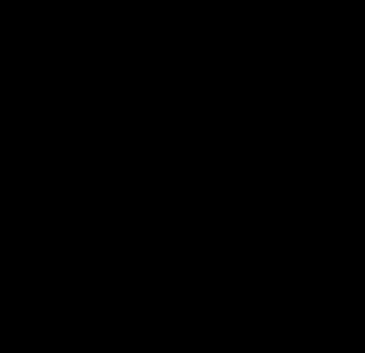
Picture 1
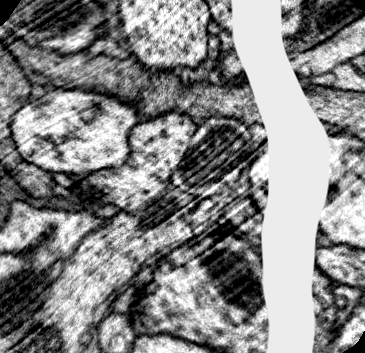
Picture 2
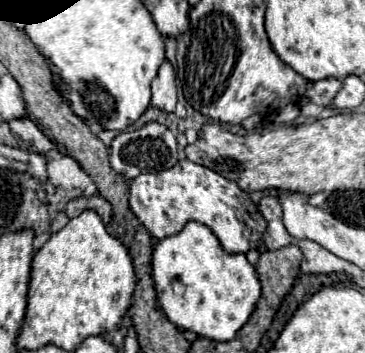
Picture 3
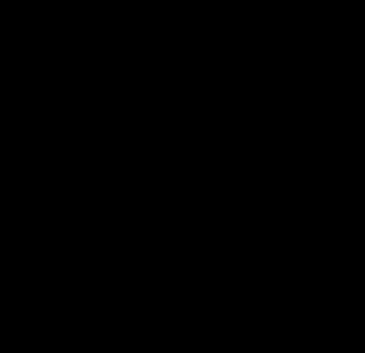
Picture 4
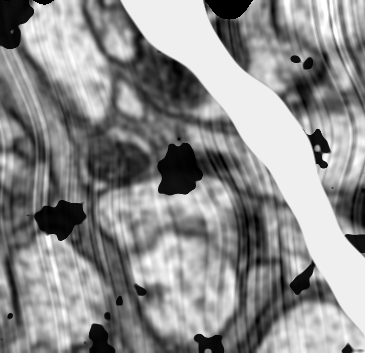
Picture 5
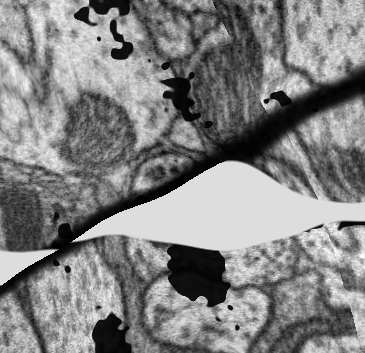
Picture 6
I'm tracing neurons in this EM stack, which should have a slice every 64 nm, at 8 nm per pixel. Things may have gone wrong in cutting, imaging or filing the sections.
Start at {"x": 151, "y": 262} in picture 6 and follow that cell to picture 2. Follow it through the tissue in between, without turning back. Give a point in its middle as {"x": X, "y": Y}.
{"x": 160, "y": 144}

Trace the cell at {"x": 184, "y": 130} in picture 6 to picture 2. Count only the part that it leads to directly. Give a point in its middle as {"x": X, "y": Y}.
{"x": 242, "y": 214}

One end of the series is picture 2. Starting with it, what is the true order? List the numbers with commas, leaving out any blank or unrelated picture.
2, 5, 3, 6

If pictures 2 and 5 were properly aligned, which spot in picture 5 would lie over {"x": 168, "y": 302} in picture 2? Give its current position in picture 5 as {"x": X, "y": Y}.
{"x": 283, "y": 63}

